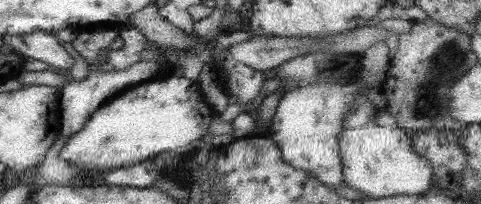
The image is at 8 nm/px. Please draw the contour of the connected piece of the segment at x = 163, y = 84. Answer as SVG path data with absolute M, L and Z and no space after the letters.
M179 73L164 78L147 79L136 86L127 87L121 93L107 100L94 110L77 132L74 132L62 146L58 157L70 165L95 168L95 170L113 170L127 168L137 162L154 157L163 151L181 151L189 142L208 136L207 128L220 113L206 103L196 81L185 79Z

